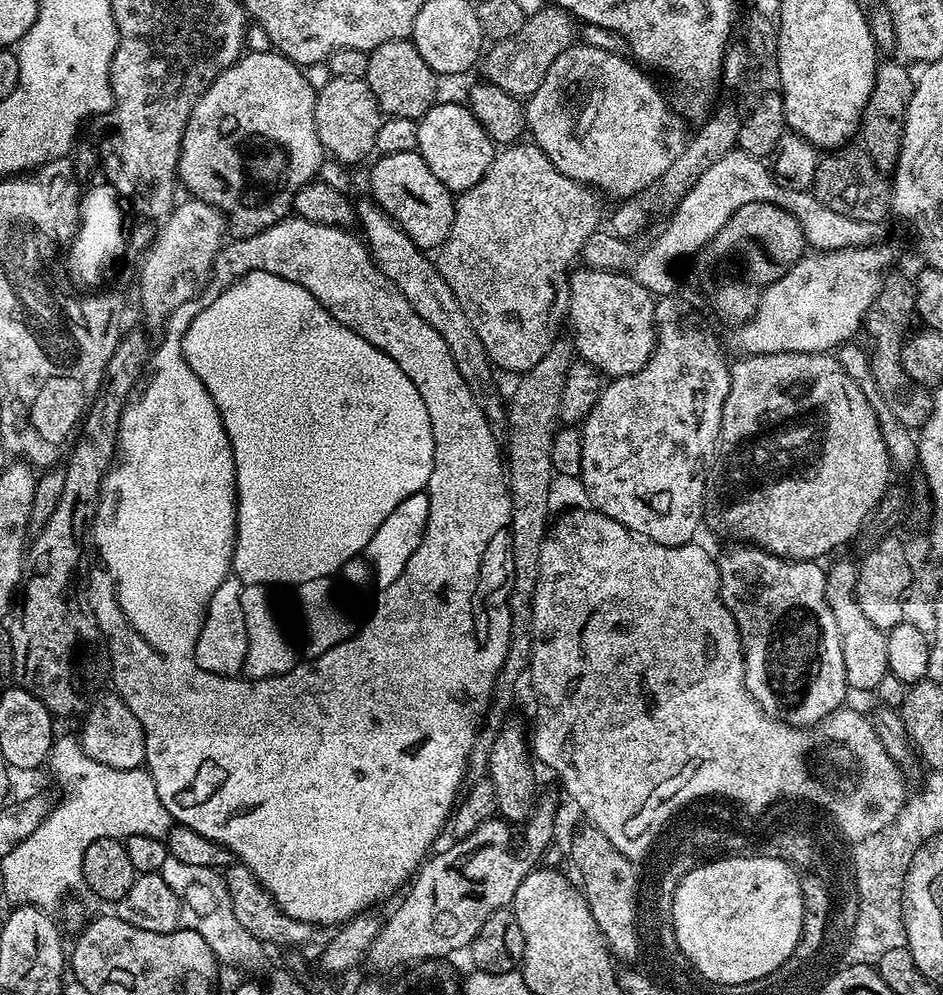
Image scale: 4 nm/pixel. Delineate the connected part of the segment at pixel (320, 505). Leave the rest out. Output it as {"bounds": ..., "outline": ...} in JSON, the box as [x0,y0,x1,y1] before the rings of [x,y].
{"bounds":[182,272,432,586],"outline":[[[247,272],[245,276],[241,276],[239,280],[234,281],[229,288],[225,288],[219,294],[216,294],[216,297],[209,304],[205,303],[201,307],[198,318],[194,318],[194,322],[190,322],[190,326],[182,338],[182,350],[184,351],[186,362],[190,366],[190,370],[194,370],[194,374],[198,374],[198,378],[202,382],[202,386],[206,386],[210,398],[214,398],[214,406],[218,406],[220,417],[224,423],[224,429],[228,435],[228,441],[232,447],[233,470],[236,479],[236,546],[232,549],[231,569],[233,575],[238,577],[243,585],[261,584],[263,586],[271,586],[270,584],[291,584],[291,586],[297,586],[308,580],[331,577],[331,573],[335,569],[338,570],[347,561],[359,557],[367,549],[368,543],[372,536],[376,534],[376,530],[378,530],[382,522],[384,522],[384,519],[402,502],[402,496],[407,495],[408,492],[415,494],[416,492],[423,492],[427,489],[428,479],[430,478],[428,468],[431,464],[432,439],[429,435],[428,417],[424,412],[426,405],[422,405],[420,397],[416,396],[415,388],[412,388],[410,378],[400,375],[400,372],[396,371],[396,367],[393,367],[393,364],[389,363],[389,360],[384,359],[384,356],[380,356],[379,352],[371,351],[365,343],[365,339],[358,334],[354,334],[354,330],[342,326],[342,322],[338,322],[338,318],[331,316],[320,305],[318,298],[314,298],[314,294],[310,294],[310,290],[306,290],[286,278],[278,278],[278,274],[270,274],[269,272]]]}

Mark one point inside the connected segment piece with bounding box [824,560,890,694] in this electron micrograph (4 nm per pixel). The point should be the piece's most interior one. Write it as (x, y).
(863, 645)

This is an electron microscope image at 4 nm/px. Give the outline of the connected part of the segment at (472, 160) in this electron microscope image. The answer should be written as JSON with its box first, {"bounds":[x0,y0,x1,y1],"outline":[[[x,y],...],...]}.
{"bounds":[418,102,494,194],"outline":[[[437,102],[418,121],[418,151],[426,166],[434,170],[434,178],[445,184],[449,192],[459,194],[484,177],[494,155],[494,145],[467,106]]]}

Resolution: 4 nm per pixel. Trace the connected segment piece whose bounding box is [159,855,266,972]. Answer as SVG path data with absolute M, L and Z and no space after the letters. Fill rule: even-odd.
M169 855L168 863L162 866L160 877L174 890L180 900L180 919L183 927L202 934L206 946L215 954L221 965L229 964L232 968L241 968L252 972L264 960L265 945L254 934L248 933L234 915L234 906L230 902L228 887L224 885L223 875L217 869L206 866L190 866Z

